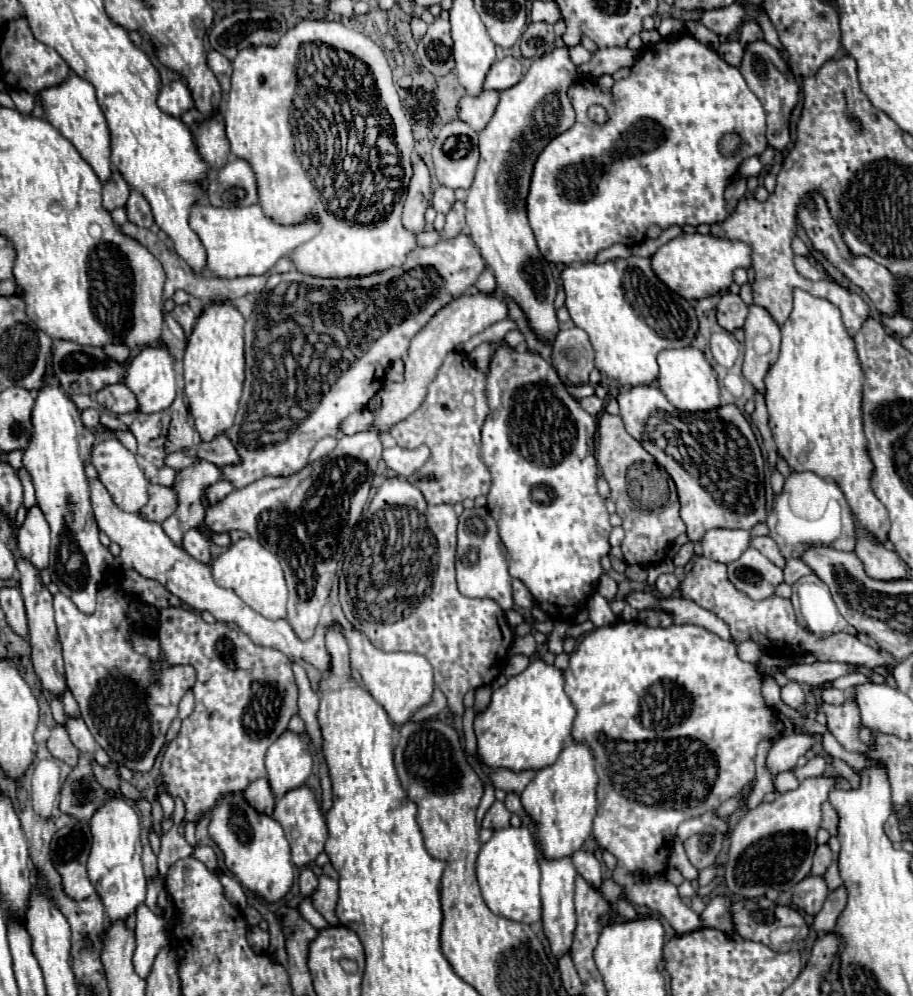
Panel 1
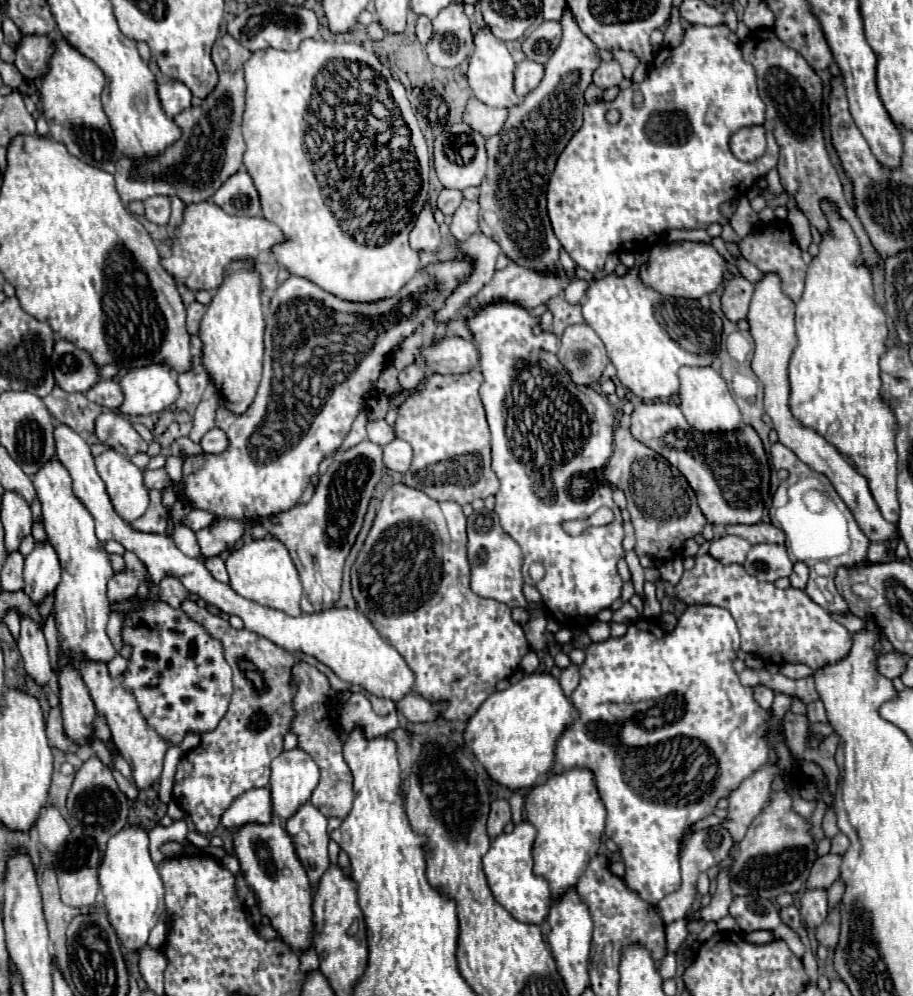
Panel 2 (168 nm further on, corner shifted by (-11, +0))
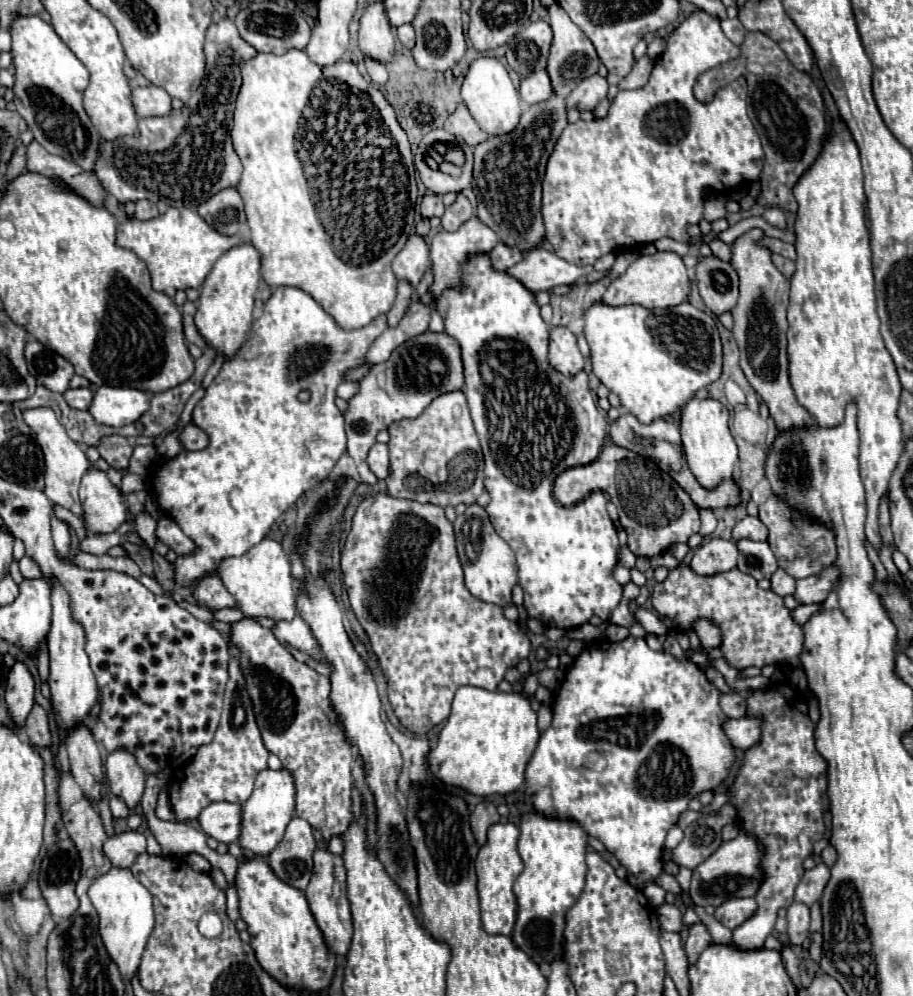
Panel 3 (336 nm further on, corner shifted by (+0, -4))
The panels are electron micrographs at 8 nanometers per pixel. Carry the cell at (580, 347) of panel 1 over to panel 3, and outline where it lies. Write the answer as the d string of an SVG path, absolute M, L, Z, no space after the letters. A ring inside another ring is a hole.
M553 327L549 335L549 363L565 377L575 377L585 367L577 337L567 327Z

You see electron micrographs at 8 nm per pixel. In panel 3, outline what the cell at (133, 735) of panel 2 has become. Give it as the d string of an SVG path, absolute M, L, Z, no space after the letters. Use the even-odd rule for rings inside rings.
M123 747L111 751L105 759L105 773L111 793L121 797L129 809L135 809L145 791L145 771L135 755Z

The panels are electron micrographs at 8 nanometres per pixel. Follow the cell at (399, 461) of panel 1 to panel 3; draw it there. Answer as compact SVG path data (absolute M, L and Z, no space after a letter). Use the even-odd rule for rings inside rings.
M375 443L369 451L367 463L379 479L385 479L389 475L389 449L387 449L387 445L385 443Z

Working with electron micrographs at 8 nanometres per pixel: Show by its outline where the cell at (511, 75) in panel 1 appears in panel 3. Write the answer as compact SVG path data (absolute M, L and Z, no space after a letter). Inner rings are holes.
M533 71L521 77L519 95L525 105L533 105L533 103L541 103L549 99L553 95L551 85L549 85L549 75L545 71Z

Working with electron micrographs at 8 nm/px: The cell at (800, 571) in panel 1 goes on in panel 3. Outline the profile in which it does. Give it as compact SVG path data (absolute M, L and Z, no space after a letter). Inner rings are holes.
M777 569L771 577L771 589L781 597L793 595L795 593L795 579L791 575L787 575L783 569Z

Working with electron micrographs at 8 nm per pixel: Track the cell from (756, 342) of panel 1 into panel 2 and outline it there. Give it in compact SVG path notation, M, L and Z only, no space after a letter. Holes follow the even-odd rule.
M764 273L764 279L754 285L754 295L750 301L750 311L748 311L748 323L750 323L750 333L756 343L756 351L752 357L752 371L754 375L762 381L764 385L764 409L772 419L772 427L778 431L780 443L792 449L800 461L804 461L810 469L816 473L826 475L834 489L840 493L852 515L856 517L856 523L860 529L864 529L864 535L870 541L886 541L896 535L896 525L888 523L880 511L878 505L872 499L872 493L868 489L868 481L856 471L856 467L834 447L830 445L820 433L814 429L802 425L796 421L796 417L790 411L788 399L790 399L790 383L788 383L788 361L790 355L798 343L796 333L794 333L794 301L782 291L780 277L776 273Z

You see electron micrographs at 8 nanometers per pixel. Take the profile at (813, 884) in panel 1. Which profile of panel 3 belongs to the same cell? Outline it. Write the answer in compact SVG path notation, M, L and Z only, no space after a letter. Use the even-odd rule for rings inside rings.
M795 901L787 909L786 918L789 923L787 935L789 935L791 945L801 945L809 935L809 907Z

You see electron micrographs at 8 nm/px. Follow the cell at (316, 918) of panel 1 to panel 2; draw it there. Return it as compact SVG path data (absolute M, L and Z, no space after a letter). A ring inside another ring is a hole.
M304 803L296 815L286 821L286 831L294 841L296 855L308 873L312 887L318 887L320 875L330 867L328 861L328 819L310 803Z

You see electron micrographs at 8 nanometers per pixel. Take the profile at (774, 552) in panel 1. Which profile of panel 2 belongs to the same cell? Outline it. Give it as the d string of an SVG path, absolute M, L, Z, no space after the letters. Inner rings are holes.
M774 523L756 525L730 525L726 533L744 537L750 543L784 543L784 533Z

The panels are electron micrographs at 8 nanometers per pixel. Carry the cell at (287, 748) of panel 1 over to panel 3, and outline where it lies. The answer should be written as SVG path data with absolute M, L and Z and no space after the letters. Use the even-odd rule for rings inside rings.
M263 769L257 775L255 789L243 805L243 825L241 825L241 847L253 851L255 855L269 855L275 845L281 841L287 823L295 815L295 779L293 775L281 769Z

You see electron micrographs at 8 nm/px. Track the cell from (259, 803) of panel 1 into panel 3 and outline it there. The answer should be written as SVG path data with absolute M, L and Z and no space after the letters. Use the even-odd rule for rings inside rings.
M219 801L219 803L211 803L209 807L205 807L199 815L199 823L201 829L221 841L221 843L231 843L231 841L239 841L241 835L241 821L243 821L243 811L241 805L237 803L227 803L227 801Z

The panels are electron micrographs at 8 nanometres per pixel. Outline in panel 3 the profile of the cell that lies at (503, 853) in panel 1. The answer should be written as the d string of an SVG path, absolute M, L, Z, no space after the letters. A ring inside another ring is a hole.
M497 823L489 827L487 843L479 849L475 859L475 871L479 879L479 901L481 901L481 921L487 933L511 935L517 921L517 897L513 893L513 883L523 871L523 861L517 853L519 827L513 823Z

